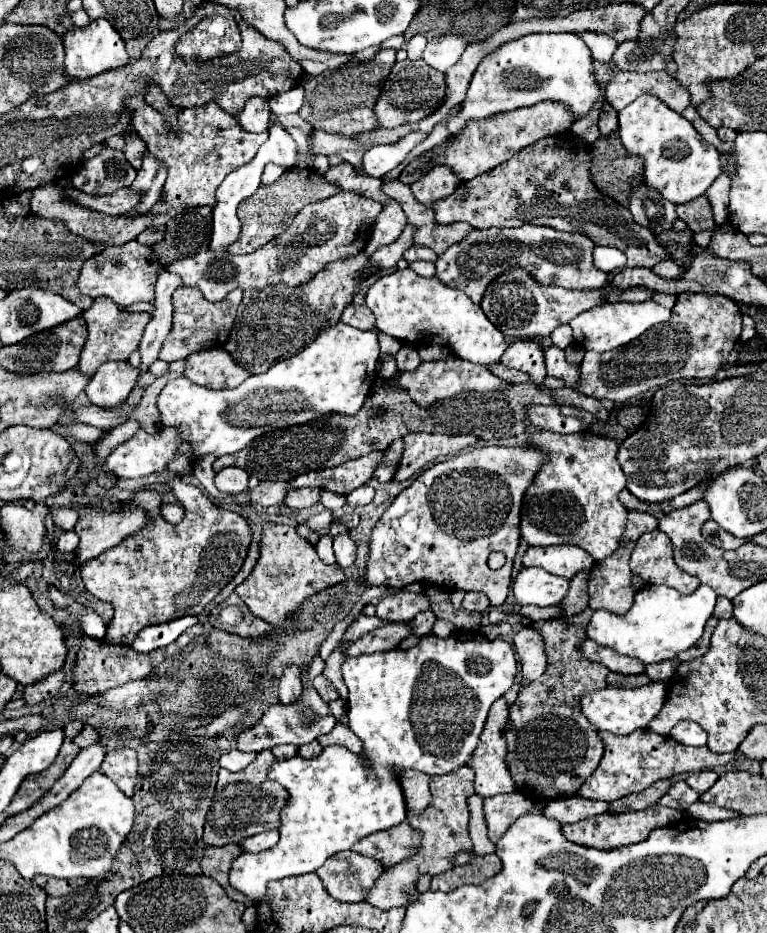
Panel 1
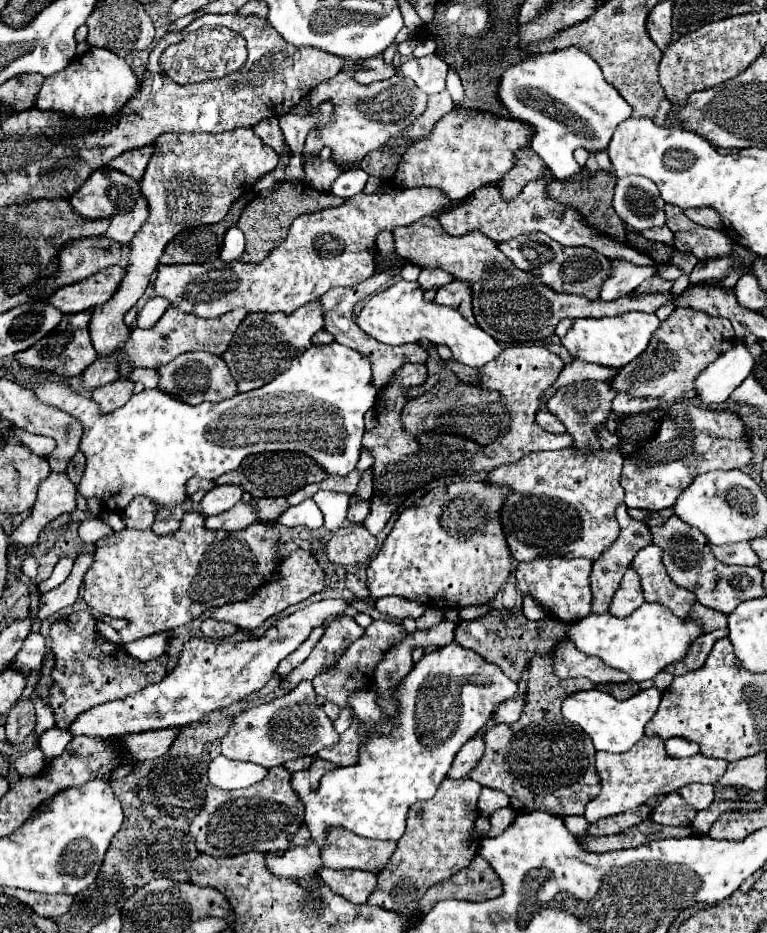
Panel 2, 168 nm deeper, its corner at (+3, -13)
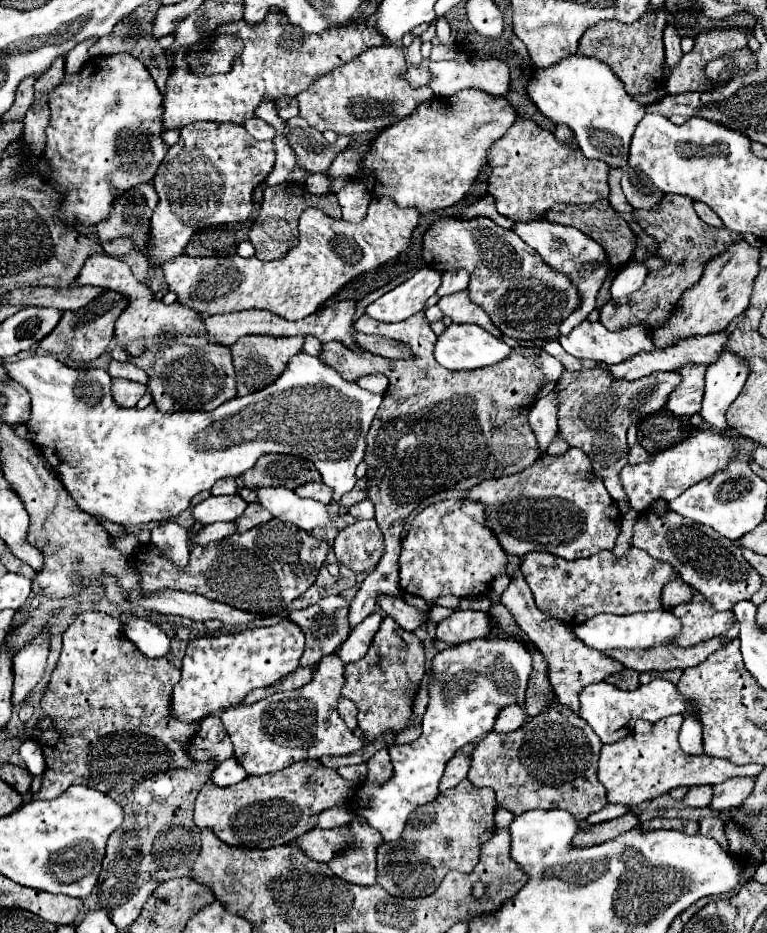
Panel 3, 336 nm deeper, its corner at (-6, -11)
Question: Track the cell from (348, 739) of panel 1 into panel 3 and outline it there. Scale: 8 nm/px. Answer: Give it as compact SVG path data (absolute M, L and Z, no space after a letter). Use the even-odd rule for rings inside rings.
M385 617L367 655L361 661L345 665L343 697L351 699L359 711L359 727L365 731L367 741L377 739L389 729L405 729L413 699L425 675L425 651L415 633L403 631L393 617Z

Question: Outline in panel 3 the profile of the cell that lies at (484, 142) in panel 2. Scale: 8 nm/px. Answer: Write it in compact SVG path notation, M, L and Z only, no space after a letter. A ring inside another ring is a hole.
M475 89L451 97L431 97L411 115L383 129L371 141L369 153L353 181L361 181L371 197L387 197L401 207L431 213L465 197L479 171L487 165L487 149L507 133L517 113L507 99Z

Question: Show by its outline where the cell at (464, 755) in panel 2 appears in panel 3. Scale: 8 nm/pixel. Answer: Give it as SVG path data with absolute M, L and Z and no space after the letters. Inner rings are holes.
M455 753L453 759L447 763L447 769L443 773L443 781L439 783L439 791L455 787L459 781L463 781L467 777L469 765L471 765L471 757L467 757L465 753Z

